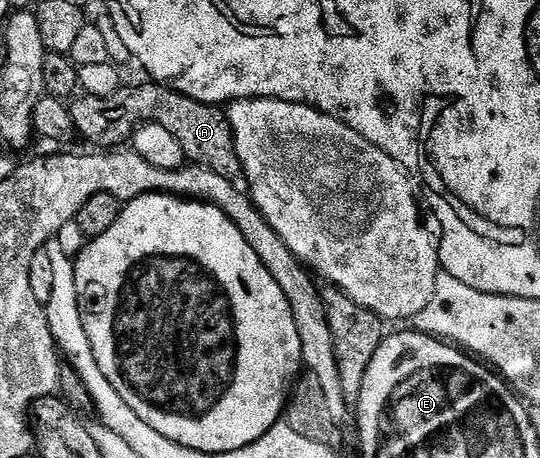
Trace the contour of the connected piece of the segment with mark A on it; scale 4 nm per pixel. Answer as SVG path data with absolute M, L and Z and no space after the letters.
M144 82L138 87L122 86L120 91L111 93L111 97L82 94L81 99L70 102L68 109L76 134L98 143L101 146L98 148L117 149L124 144L121 143L124 139L125 142L132 140L133 132L141 124L161 125L182 146L186 160L219 173L219 177L227 177L227 181L240 184L243 172L228 114L220 106L200 103L183 93L172 91L170 87L162 87L160 83Z

